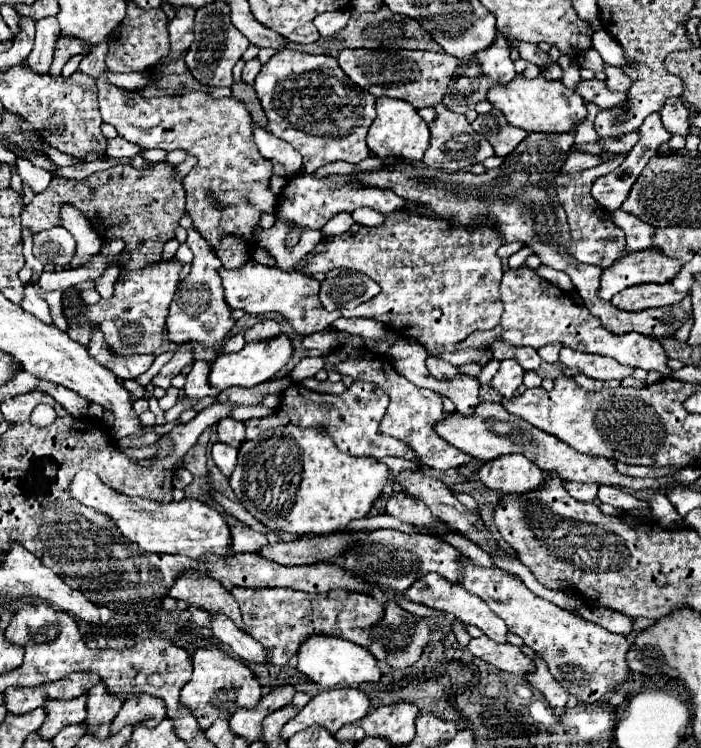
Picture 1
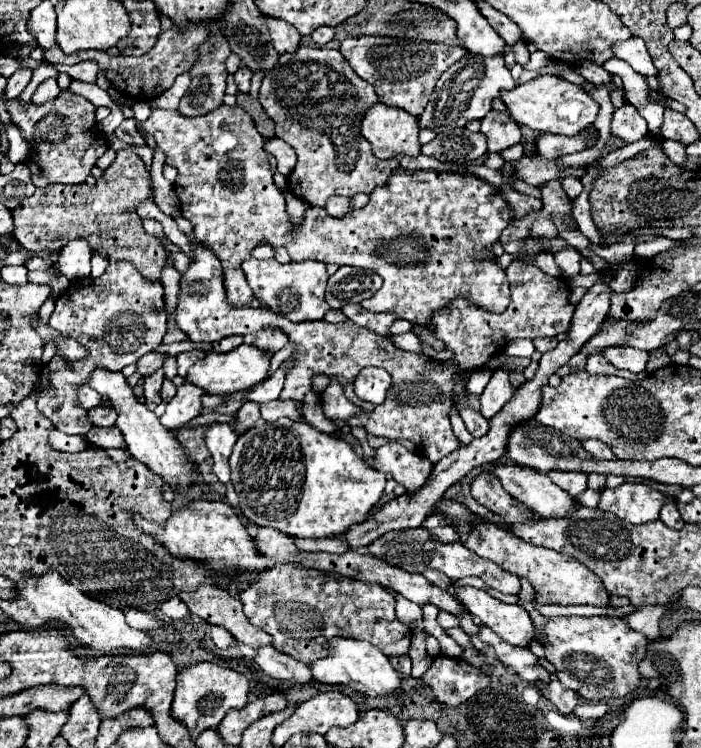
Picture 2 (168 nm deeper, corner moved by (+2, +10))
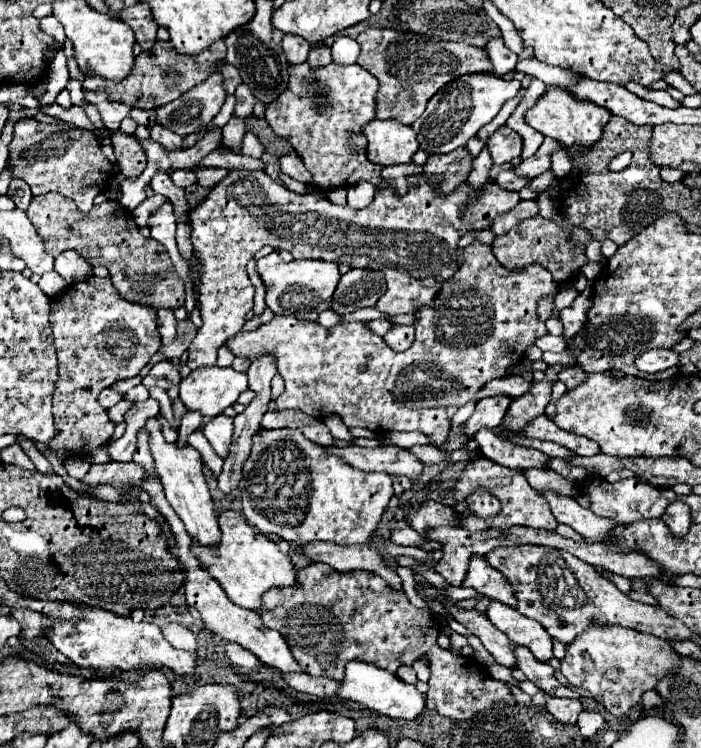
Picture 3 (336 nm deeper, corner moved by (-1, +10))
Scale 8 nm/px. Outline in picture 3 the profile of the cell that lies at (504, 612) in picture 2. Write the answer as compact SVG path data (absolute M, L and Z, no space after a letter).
M490 602L486 616L500 632L510 638L512 644L530 648L534 658L538 658L540 662L554 658L550 634L538 622L522 616L516 608L506 608L500 602Z

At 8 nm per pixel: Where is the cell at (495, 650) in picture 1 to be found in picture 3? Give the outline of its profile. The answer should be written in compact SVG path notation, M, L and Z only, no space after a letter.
M516 646L514 648L514 654L518 658L518 668L526 674L526 678L530 682L534 682L538 688L542 688L546 694L550 696L566 696L566 698L580 698L582 694L574 692L572 688L568 686L562 686L556 676L554 676L554 668L550 664L544 664L544 662L538 662L528 648L522 648L522 646Z

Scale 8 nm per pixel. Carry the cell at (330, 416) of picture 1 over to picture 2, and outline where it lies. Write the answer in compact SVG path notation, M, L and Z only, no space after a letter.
M363 368L355 378L355 396L361 402L379 406L391 388L391 376L379 368Z

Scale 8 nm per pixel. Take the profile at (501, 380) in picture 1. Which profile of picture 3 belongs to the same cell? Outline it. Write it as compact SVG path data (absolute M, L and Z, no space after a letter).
M492 396L492 398L484 398L484 400L480 400L478 404L476 404L476 408L474 408L474 412L472 412L472 416L464 422L464 428L462 428L462 432L468 436L468 438L472 438L478 430L482 430L482 428L496 428L496 426L500 426L500 422L502 422L502 418L504 418L504 414L506 414L506 410L508 410L508 406L510 406L510 398L506 398L506 396Z

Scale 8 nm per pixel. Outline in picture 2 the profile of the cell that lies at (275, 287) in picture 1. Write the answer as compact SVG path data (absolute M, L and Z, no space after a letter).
M275 258L273 260L247 260L243 262L243 272L247 278L249 288L253 290L253 296L261 300L261 304L275 314L281 314L289 318L291 322L313 322L323 320L325 312L329 310L325 302L325 284L327 284L327 268L323 262L289 262L281 264Z

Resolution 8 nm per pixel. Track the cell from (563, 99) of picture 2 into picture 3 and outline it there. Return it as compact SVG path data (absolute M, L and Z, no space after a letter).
M548 86L546 94L538 98L538 102L526 112L526 122L542 132L548 138L554 138L556 142L560 142L564 148L568 146L584 146L590 148L594 146L600 136L602 130L606 126L606 122L610 120L610 112L602 110L600 106L590 106L590 102L574 102L574 98L570 98L570 94L566 94L566 90L558 88L558 86Z

